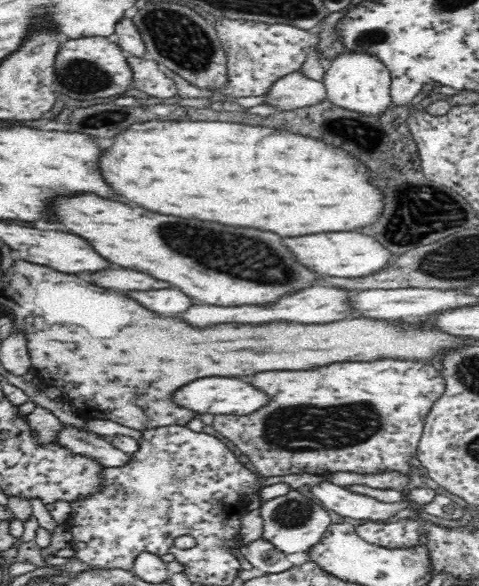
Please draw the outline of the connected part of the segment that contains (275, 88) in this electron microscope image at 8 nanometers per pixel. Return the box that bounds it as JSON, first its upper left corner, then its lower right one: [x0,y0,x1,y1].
[267,71,326,111]

